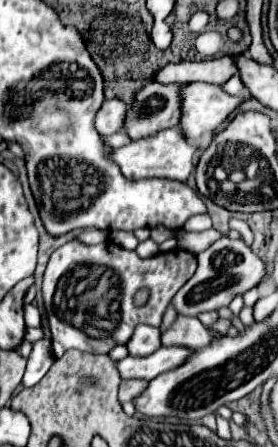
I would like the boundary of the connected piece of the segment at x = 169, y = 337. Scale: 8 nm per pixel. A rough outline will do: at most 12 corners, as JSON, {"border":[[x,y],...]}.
{"border":[[176,315],[164,347],[200,349],[212,339],[196,319]]}

